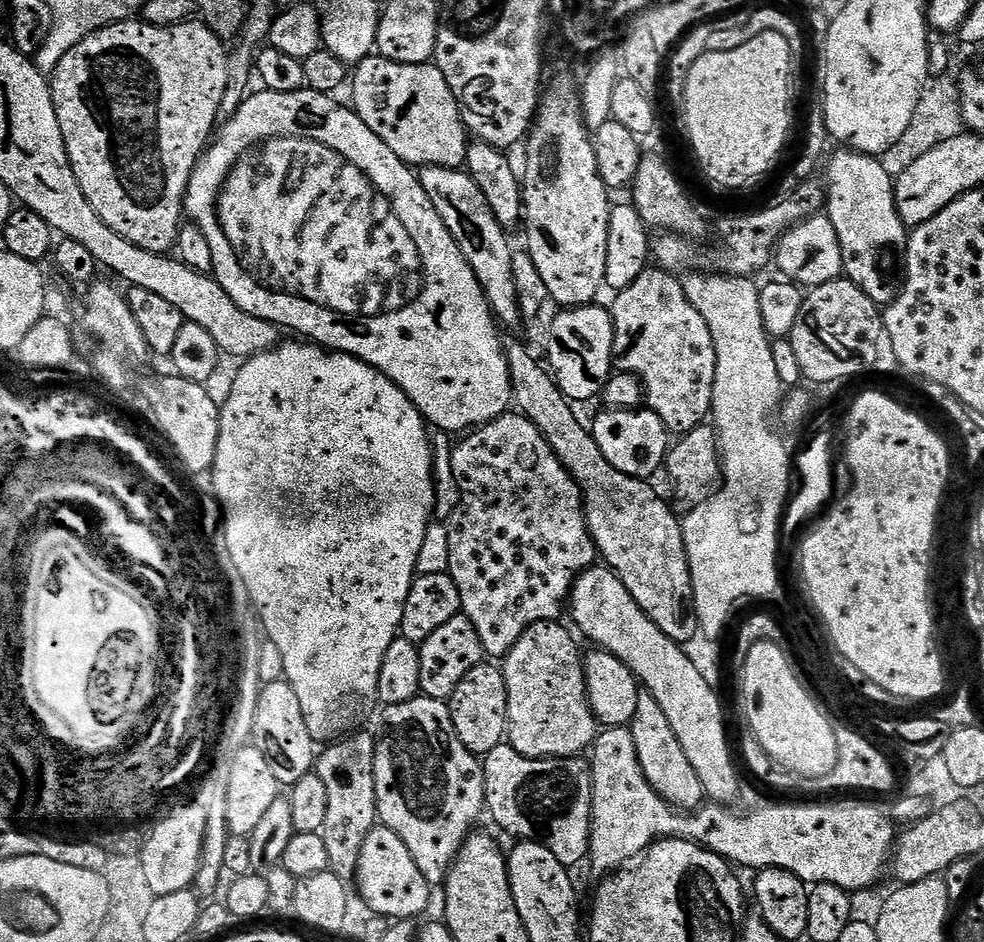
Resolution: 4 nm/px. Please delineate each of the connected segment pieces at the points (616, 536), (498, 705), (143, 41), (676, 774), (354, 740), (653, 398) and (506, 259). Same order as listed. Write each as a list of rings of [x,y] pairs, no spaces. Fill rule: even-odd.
[[[508,332],[501,337],[511,376],[513,401],[543,433],[555,456],[581,488],[587,528],[597,553],[650,620],[672,641],[687,644],[699,633],[699,620],[681,519],[676,518],[669,504],[647,479],[622,474],[606,461],[591,431],[580,422],[572,410],[571,401],[562,394],[551,373],[514,336]]]
[[[492,662],[474,666],[462,682],[458,682],[458,690],[454,690],[447,706],[452,711],[454,730],[466,746],[478,758],[488,755],[494,746],[505,743],[508,734],[508,699],[506,698],[506,678],[499,667]]]
[[[128,18],[105,23],[91,32],[85,40],[78,42],[74,50],[70,50],[60,59],[56,69],[50,73],[52,101],[58,114],[58,126],[62,130],[68,160],[72,163],[72,169],[78,178],[78,186],[82,186],[82,194],[86,194],[86,202],[94,206],[98,218],[102,218],[102,222],[106,222],[106,226],[110,226],[114,234],[122,234],[126,242],[134,242],[134,246],[142,246],[142,250],[167,253],[175,245],[182,225],[184,196],[188,193],[192,172],[213,139],[212,128],[217,127],[216,115],[218,106],[221,105],[222,94],[226,91],[227,60],[230,52],[227,47],[224,49],[225,41],[220,33],[196,18],[168,26],[154,26],[139,18],[124,19]]]
[[[641,691],[630,727],[642,774],[646,774],[646,782],[650,782],[656,793],[677,810],[695,810],[701,807],[706,800],[702,778],[698,778],[694,766],[690,766],[686,753],[682,751],[682,746],[666,719],[666,713],[649,692]]]
[[[357,731],[335,742],[319,753],[314,771],[326,785],[326,822],[322,822],[320,836],[326,844],[328,867],[335,876],[345,882],[355,881],[358,870],[358,854],[362,854],[362,842],[372,828],[377,827],[376,791],[374,790],[374,750],[376,737],[371,731]]]
[[[650,266],[635,282],[630,282],[630,286],[615,293],[616,301],[610,304],[614,322],[612,359],[619,371],[629,372],[640,379],[647,407],[662,418],[664,427],[673,433],[683,434],[709,419],[716,377],[716,351],[706,318],[694,310],[690,298],[686,298],[683,283],[676,279],[673,273],[663,268]]]
[[[426,167],[419,169],[418,186],[430,198],[433,212],[438,214],[441,225],[454,238],[457,251],[463,254],[472,275],[478,278],[494,317],[503,327],[516,330],[524,319],[514,282],[515,249],[508,240],[509,233],[498,224],[478,184],[461,169]]]

